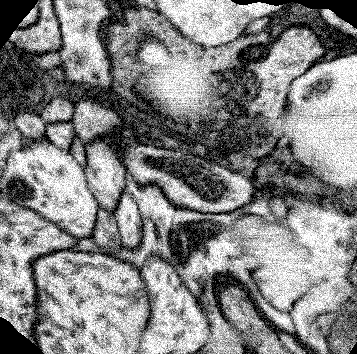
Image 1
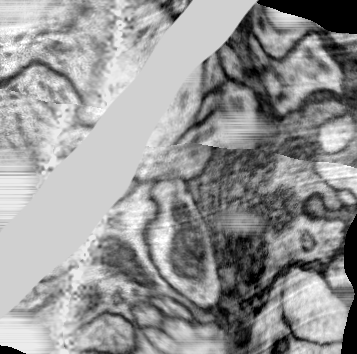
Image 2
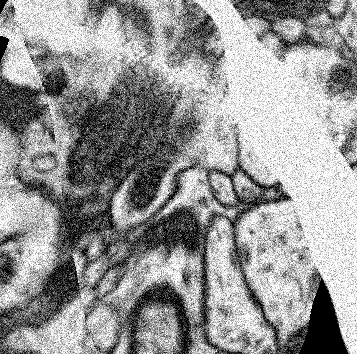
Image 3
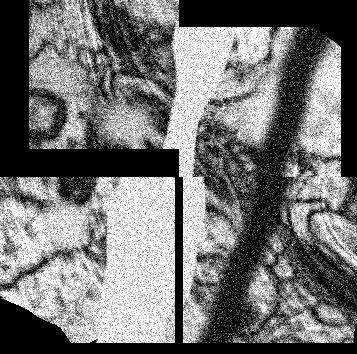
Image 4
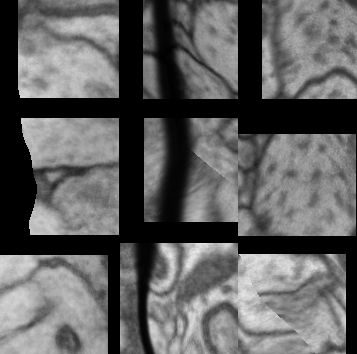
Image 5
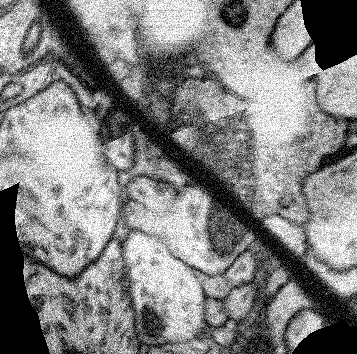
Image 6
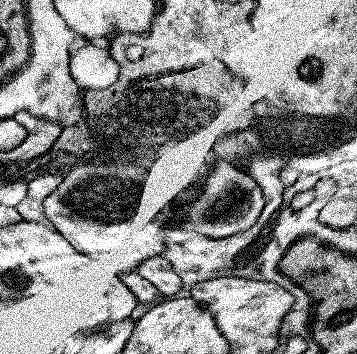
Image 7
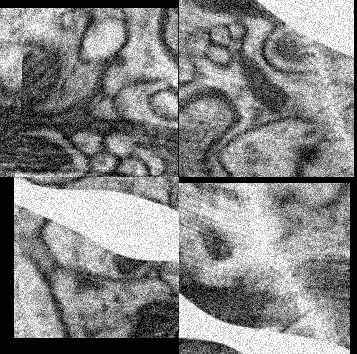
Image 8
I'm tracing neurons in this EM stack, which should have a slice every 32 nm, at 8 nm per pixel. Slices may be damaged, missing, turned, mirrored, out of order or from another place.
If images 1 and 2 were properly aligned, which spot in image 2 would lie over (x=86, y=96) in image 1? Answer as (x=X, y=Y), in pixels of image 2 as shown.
(x=258, y=93)

